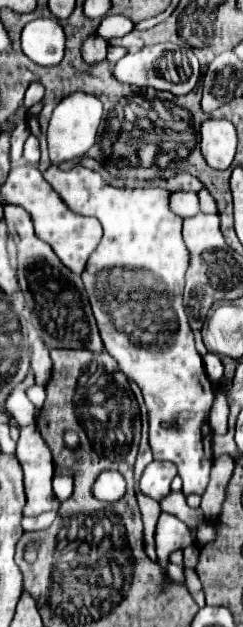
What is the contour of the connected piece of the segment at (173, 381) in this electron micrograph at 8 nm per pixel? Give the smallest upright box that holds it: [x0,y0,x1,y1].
[44,165,214,495]

